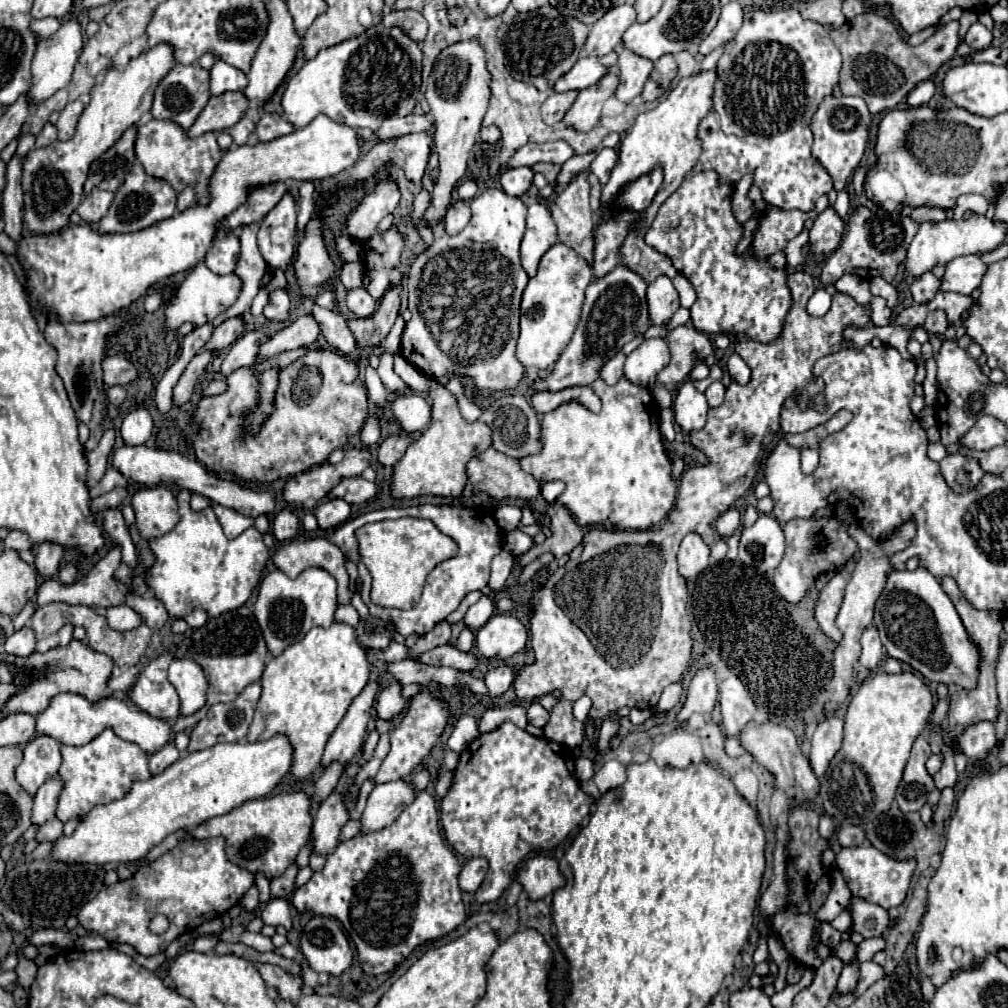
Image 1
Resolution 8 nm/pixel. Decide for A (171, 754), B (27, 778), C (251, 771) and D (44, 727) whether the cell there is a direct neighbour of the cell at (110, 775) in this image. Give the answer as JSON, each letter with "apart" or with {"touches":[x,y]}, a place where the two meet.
{"A":{"touches":[148,766]},"B":{"touches":[61,760]},"C":{"touches":[116,799]},"D":{"touches":[116,734]}}

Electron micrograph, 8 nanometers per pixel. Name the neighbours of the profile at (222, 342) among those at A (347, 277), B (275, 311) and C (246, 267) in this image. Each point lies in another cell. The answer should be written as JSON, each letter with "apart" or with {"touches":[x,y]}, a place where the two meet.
{"A":"apart","B":"apart","C":{"touches":[229,318]}}

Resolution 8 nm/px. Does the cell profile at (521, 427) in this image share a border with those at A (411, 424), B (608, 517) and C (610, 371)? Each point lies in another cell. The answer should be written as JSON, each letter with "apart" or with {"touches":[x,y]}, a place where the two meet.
{"A":"apart","B":{"touches":[539,441]},"C":"apart"}

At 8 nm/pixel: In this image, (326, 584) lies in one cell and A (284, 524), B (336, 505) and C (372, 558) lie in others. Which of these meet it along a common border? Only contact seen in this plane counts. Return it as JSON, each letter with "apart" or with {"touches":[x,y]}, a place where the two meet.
{"A":"apart","B":"apart","C":"apart"}

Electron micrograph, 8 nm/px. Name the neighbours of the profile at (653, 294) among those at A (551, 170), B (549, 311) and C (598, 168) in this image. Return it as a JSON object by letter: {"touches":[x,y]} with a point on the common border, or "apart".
{"A":"apart","B":"apart","C":"apart"}

